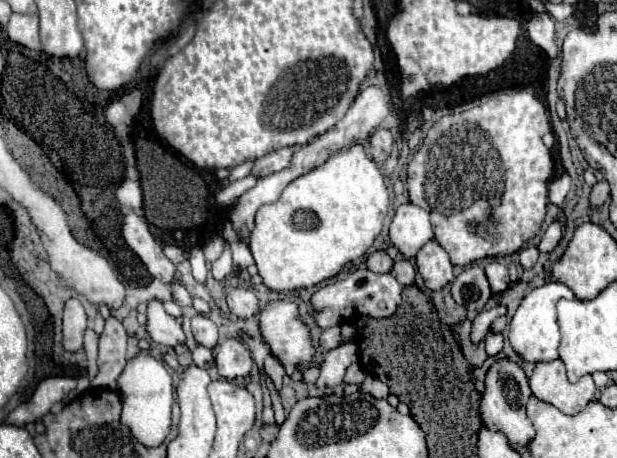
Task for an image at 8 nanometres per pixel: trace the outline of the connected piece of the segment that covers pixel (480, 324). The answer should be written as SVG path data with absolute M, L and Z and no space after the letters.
M495 305L493 309L481 311L481 313L473 319L473 333L471 333L473 341L475 341L475 343L483 341L483 337L485 337L485 333L489 331L491 323L493 323L499 315L505 315L505 313L507 313L507 307L505 307L505 305Z

